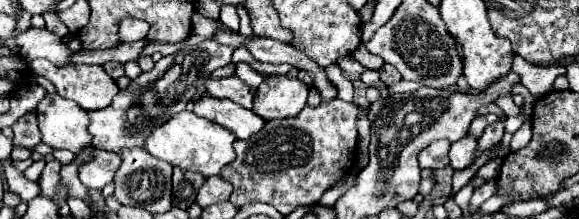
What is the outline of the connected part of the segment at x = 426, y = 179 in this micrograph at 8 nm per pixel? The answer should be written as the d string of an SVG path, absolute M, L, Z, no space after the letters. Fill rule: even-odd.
M431 169L421 170L421 182L419 185L418 193L427 196L435 185L435 180L432 178L433 171Z

